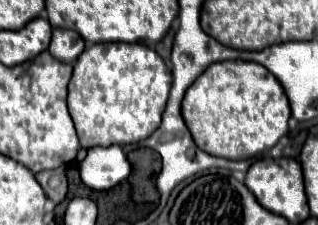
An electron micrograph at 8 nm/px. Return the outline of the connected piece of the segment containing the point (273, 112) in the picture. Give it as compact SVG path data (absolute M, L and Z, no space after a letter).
M254 61L212 63L186 91L184 121L196 145L216 157L250 159L272 149L288 133L290 105L280 81Z

